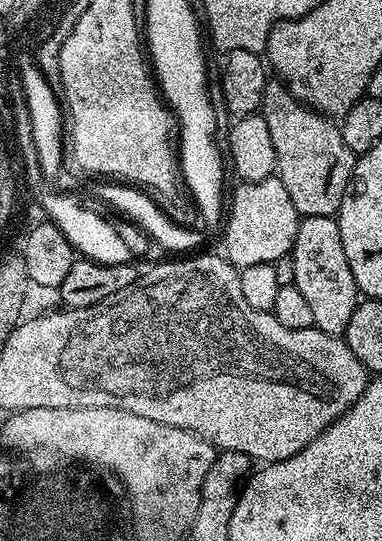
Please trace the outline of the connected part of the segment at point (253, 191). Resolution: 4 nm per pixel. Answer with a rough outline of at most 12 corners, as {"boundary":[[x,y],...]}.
{"boundary":[[272,175],[241,182],[223,224],[240,270],[290,255],[299,217]]}

